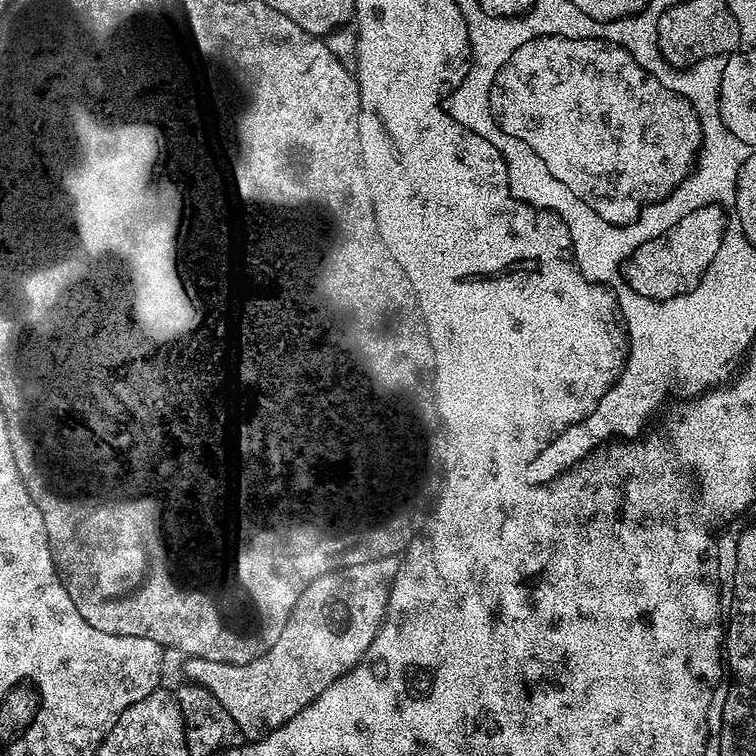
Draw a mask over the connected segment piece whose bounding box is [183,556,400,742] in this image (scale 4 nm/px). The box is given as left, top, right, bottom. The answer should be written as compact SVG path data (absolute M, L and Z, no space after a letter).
M391 556L319 576L298 598L282 638L262 658L245 664L227 664L190 656L183 661L184 676L188 679L185 681L214 694L226 714L234 718L245 741L259 740L290 722L294 714L310 706L314 698L363 660L387 617L390 590L399 572L400 560Z

